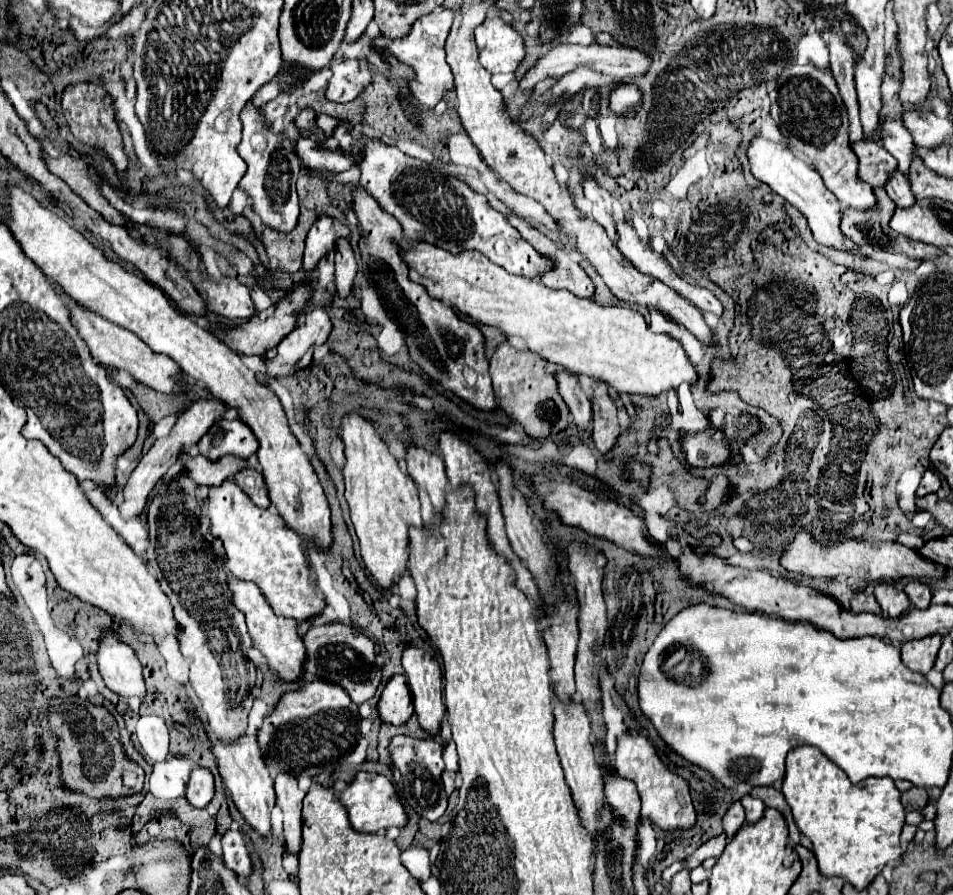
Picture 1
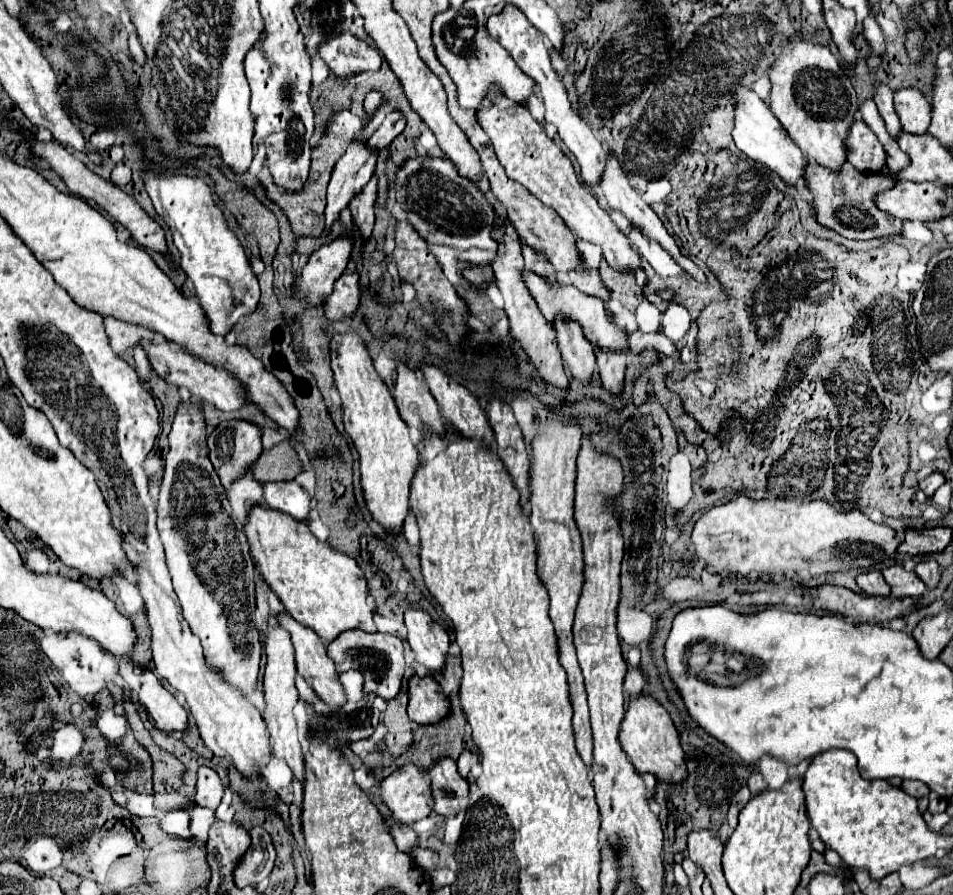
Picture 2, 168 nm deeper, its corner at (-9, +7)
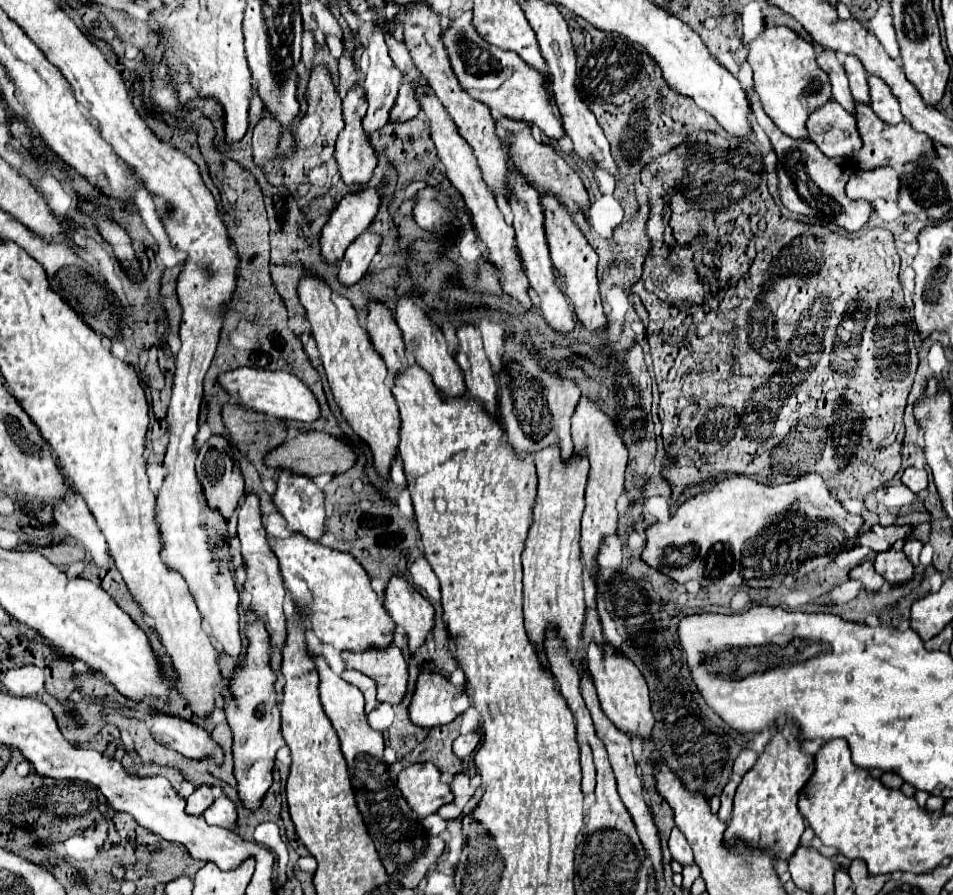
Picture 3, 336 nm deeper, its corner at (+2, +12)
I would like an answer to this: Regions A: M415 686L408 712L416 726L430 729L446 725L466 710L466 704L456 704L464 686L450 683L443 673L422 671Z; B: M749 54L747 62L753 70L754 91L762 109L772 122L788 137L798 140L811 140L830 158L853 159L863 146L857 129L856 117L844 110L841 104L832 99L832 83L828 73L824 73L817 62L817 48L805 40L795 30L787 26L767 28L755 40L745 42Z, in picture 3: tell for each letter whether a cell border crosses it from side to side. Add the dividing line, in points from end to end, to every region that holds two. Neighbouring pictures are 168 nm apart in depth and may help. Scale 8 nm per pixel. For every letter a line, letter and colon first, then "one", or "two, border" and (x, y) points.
A: one
B: two, border (832, 101), (825, 102), (808, 116), (806, 128), (810, 139)

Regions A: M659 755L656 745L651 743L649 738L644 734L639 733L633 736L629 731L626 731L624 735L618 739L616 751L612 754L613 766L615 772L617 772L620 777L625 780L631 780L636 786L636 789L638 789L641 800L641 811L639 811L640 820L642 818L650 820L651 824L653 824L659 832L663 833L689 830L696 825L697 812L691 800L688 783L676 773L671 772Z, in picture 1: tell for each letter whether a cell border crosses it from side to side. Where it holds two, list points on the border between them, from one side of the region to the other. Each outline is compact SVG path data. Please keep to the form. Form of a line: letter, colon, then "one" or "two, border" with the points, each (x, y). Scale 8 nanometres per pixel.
A: one

